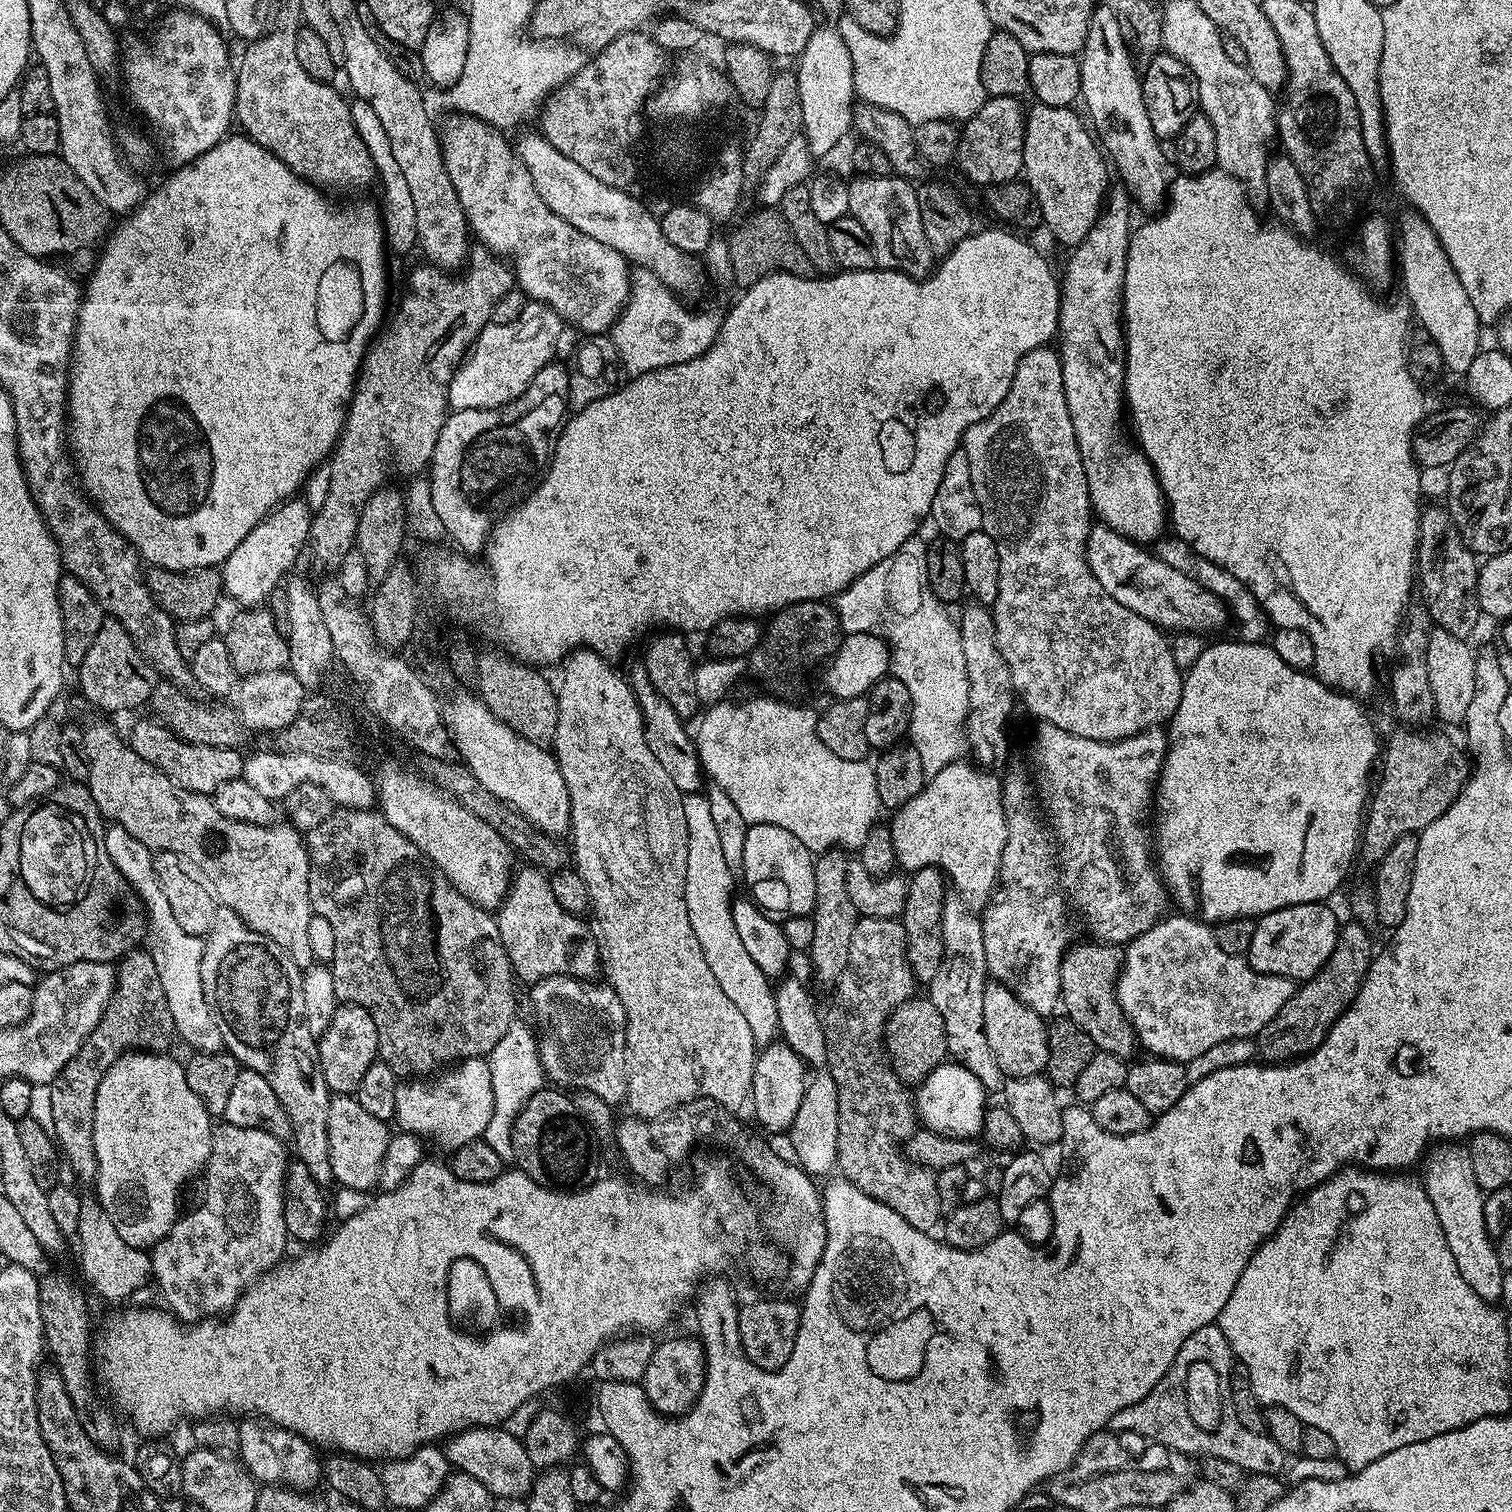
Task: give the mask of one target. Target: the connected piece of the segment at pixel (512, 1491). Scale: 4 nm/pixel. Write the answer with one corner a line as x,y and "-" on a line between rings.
500,1426
468,1428
465,1432
449,1436
442,1451
456,1472
465,1472
470,1474
470,1478
478,1478
478,1482
482,1482
482,1486
490,1490
493,1498
500,1499
500,1496
504,1500
512,1500
515,1496
524,1498
532,1489
534,1469
517,1433
515,1436
512,1432
503,1432
504,1430

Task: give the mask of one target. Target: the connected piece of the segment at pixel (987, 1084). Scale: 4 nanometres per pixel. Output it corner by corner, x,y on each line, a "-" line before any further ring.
948,894
944,898
942,910
942,942
944,957
938,974
934,974
932,983
927,985
927,999
942,1014
945,1026
945,1042
947,1055
955,1063
960,1064
978,1082
982,1082
985,1090
999,1089
1002,1084
1000,1067
994,1062
994,1054
986,1043
984,1023
982,1022
982,990
989,983
988,967
986,966
986,946
982,938
982,920
973,909
964,903
959,894

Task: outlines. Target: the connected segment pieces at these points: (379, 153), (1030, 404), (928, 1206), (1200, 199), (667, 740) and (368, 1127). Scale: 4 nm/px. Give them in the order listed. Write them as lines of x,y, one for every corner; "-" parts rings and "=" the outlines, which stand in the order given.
353,99
349,105
351,118
356,133
362,138
366,150
370,154
372,164
376,168
379,184
382,184
382,202
380,201
381,220
384,224
385,243
389,251
406,254
417,245
417,222
415,221
414,198
408,189
407,179
394,159
394,150
390,150
390,138
386,138
386,130
382,126
378,114
365,99
=
1045,346
1030,350
1018,362
1018,368
1014,374
1014,382
1002,398
1002,402
982,422
970,426
970,430
964,432
962,450
970,461
970,482
974,486
974,494
978,498
978,506
982,510
981,529
998,546
998,598
990,605
990,611
996,627
996,641
1002,658
1006,658
1006,666
1010,666
1012,675
1012,687
1024,699
1024,704
1037,717
1037,721
1045,724
1058,726
1058,730
1066,730
1078,738
1090,738
1098,742
1113,744
1115,740
1125,740
1139,732
1145,732
1148,728
1154,728
1171,721
1172,715
1178,710
1178,702
1182,698
1182,686
1184,676
1177,666
1176,659
1172,654
1172,644
1167,640
1165,633
1157,628
1146,618
1134,614
1122,602
1114,602
1106,590
1094,578
1094,574
1088,565
1088,559
1084,553
1084,547
1088,541
1088,531
1094,523
1092,511
1092,499
1088,493
1088,483
1084,473
1084,459
1080,453
1080,447
1074,434
1074,422
1070,422
1070,410
1066,406
1066,394
1062,386
1062,366
1060,354
1055,347
=
859,917
850,937
850,958
846,970
834,985
836,997
823,1017
828,1073
838,1086
838,1150
836,1168
839,1175
850,1181
862,1194
890,1206
894,1214
902,1214
910,1226
919,1232
928,1232
941,1219
938,1191
935,1185
937,1173
908,1159
902,1151
902,1142
912,1139
918,1128
918,1117
914,1107
914,1096
909,1085
900,1080
892,1068
885,1051
885,1024
896,1007
911,1000
918,992
910,962
906,958
906,934
899,919
=
1211,170
1211,171
1209,171
1209,172
1204,172
1204,173
1202,173
1202,174
1200,174
1200,175
1185,175
1185,174
1180,174
1180,175
1177,175
1177,176
1176,176
1176,177
1175,177
1175,179
1173,179
1173,181
1172,181
1172,183
1171,183
1171,185
1170,185
1170,187
1169,187
1169,189
1168,189
1168,198
1167,198
1167,201
1166,201
1166,207
1165,207
1165,208
1164,208
1164,209
1163,209
1163,211
1161,211
1161,212
1160,212
1160,213
1159,213
1159,214
1156,214
1156,215
1153,215
1153,216
1156,216
1156,217
1154,217
1154,218
1153,218
1153,220
1148,220
1148,221
1146,221
1146,222
1145,222
1145,224
1144,224
1144,225
1142,225
1142,226
1141,226
1141,228
1140,228
1140,229
1138,229
1138,230
1137,230
1137,232
1136,232
1136,229
1135,229
1135,231
1133,231
1133,232
1132,232
1132,233
1131,233
1131,236
1130,236
1130,239
1129,239
1129,242
1128,242
1128,257
1127,257
1127,258
1126,258
1126,270
1125,270
1125,271
1124,271
1124,272
1123,272
1123,273
1124,273
1124,302
1123,302
1123,305
1122,305
1122,319
1123,319
1123,322
1124,322
1124,343
1125,343
1125,345
1126,345
1126,363
1125,363
1125,366
1124,366
1124,399
1125,399
1125,401
1126,401
1126,412
1127,412
1127,415
1128,415
1128,416
1129,416
1129,417
1130,417
1130,416
1131,416
1131,415
1132,415
1132,420
1133,420
1133,422
1134,422
1134,423
1136,423
1136,440
1137,440
1137,441
1136,441
1136,440
1135,440
1135,443
1136,443
1136,444
1137,444
1137,445
1138,445
1138,447
1139,447
1139,449
1140,449
1140,451
1141,451
1141,452
1143,452
1143,453
1144,453
1144,457
1146,457
1146,459
1147,459
1147,460
1148,460
1148,461
1149,461
1149,462
1151,462
1151,463
1152,463
1152,468
1153,468
1153,469
1154,469
1154,471
1156,471
1156,476
1157,476
1157,477
1158,477
1158,479
1160,479
1160,486
1161,486
1161,488
1163,488
1163,489
1164,489
1164,498
1165,498
1165,501
1166,501
1166,507
1167,507
1167,509
1168,509
1168,511
1169,511
1169,513
1170,513
1170,528
1171,528
1171,531
1172,531
1172,528
1173,528
1173,530
1174,530
1174,531
1176,531
1176,532
1173,532
1173,533
1175,533
1175,535
1176,535
1176,536
1177,536
1177,537
1179,537
1179,539
1181,539
1181,540
1184,540
1184,541
1186,541
1186,542
1187,542
1187,543
1188,543
1188,545
1189,545
1189,546
1191,546
1191,548
1192,548
1192,550
1193,550
1193,552
1195,552
1195,553
1196,553
1196,555
1198,555
1198,556
1201,556
1201,557
1202,557
1202,558
1210,558
1210,562
1214,562
1214,563
1215,563
1215,564
1217,564
1217,565
1218,565
1218,566
1222,566
1222,567
1223,567
1223,568
1225,568
1225,569
1226,569
1226,570
1230,570
1230,574
1234,574
1234,578
1238,578
1238,582
1242,582
1242,583
1243,583
1243,584
1244,584
1244,585
1245,585
1245,586
1247,586
1247,588
1249,588
1249,590
1250,590
1250,591
1252,591
1252,593
1253,593
1253,594
1254,594
1254,598
1255,598
1255,599
1256,599
1256,600
1257,600
1257,601
1258,601
1258,602
1259,602
1259,604
1260,604
1260,605
1262,605
1262,606
1263,606
1263,607
1264,607
1264,612
1265,612
1265,614
1266,614
1266,615
1268,615
1268,618
1269,618
1269,621
1271,621
1271,623
1272,623
1272,624
1273,624
1273,625
1275,625
1275,627
1276,627
1276,628
1293,628
1293,629
1294,629
1294,630
1302,630
1302,631
1303,631
1303,632
1305,632
1305,633
1306,633
1306,634
1310,634
1310,642
1314,642
1314,650
1315,650
1315,651
1316,651
1316,666
1315,666
1315,669
1314,669
1314,675
1315,675
1315,677
1316,677
1316,679
1317,679
1317,680
1320,680
1320,681
1321,681
1321,682
1322,682
1322,683
1323,683
1323,684
1326,684
1326,685
1328,685
1328,687
1330,687
1330,688
1335,688
1335,689
1336,689
1336,691
1337,691
1337,692
1343,692
1343,693
1345,693
1345,694
1347,694
1347,695
1350,695
1350,696
1354,696
1354,697
1357,697
1357,698
1365,698
1365,697
1364,697
1364,696
1368,696
1368,695
1370,695
1370,694
1371,694
1371,692
1372,692
1372,691
1374,691
1374,690
1375,690
1375,688
1376,688
1376,651
1378,651
1378,650
1379,650
1379,648
1380,648
1380,647
1382,647
1382,646
1383,646
1383,644
1384,644
1384,643
1386,643
1386,642
1387,642
1387,640
1388,640
1388,643
1389,643
1389,642
1392,642
1392,641
1395,641
1395,639
1396,639
1396,634
1397,634
1397,631
1398,631
1398,629
1399,629
1399,627
1400,627
1400,621
1401,621
1401,620
1403,620
1403,618
1404,618
1404,614
1405,614
1405,611
1406,611
1406,609
1407,609
1407,608
1408,608
1408,607
1409,607
1409,604
1410,604
1410,601
1408,601
1408,595
1410,595
1410,594
1411,594
1411,592
1412,592
1412,584
1413,584
1413,588
1414,588
1414,569
1415,569
1415,566
1416,566
1416,539
1418,539
1418,538
1419,538
1419,537
1420,537
1420,514
1421,514
1421,511
1422,511
1422,503
1421,503
1421,504
1420,504
1420,475
1422,475
1422,469
1421,469
1421,467
1420,467
1420,465
1419,465
1419,464
1417,464
1417,463
1416,463
1416,459
1415,459
1415,458
1413,458
1413,456
1412,456
1412,435
1414,435
1414,434
1415,434
1415,433
1416,433
1416,428
1417,428
1417,426
1419,426
1419,425
1420,425
1420,421
1421,421
1421,420
1423,420
1423,419
1424,419
1424,417
1425,417
1425,415
1426,415
1426,412
1425,412
1425,409
1423,409
1423,410
1422,410
1422,409
1420,409
1420,392
1422,392
1422,388
1421,388
1421,385
1418,385
1418,384
1416,384
1416,383
1415,383
1415,382
1414,382
1414,378
1410,378
1410,374
1409,374
1409,373
1408,373
1408,353
1407,353
1407,351
1406,351
1406,337
1407,337
1407,336
1408,336
1408,335
1409,335
1409,332
1410,332
1410,327
1409,327
1409,328
1408,328
1408,316
1409,316
1409,320
1410,320
1410,308
1409,308
1409,305
1408,305
1408,304
1407,304
1407,303
1404,303
1404,302
1401,302
1401,304
1387,304
1387,302
1386,302
1386,301
1384,301
1384,300
1379,300
1379,298
1378,298
1378,297
1376,297
1376,296
1372,296
1372,292
1373,292
1373,289
1372,289
1372,288
1371,288
1371,287
1369,287
1369,285
1368,285
1368,284
1367,284
1367,283
1365,283
1365,281
1364,281
1364,280
1363,280
1363,279
1361,279
1361,277
1360,277
1360,276
1359,276
1359,275
1357,275
1357,273
1356,273
1356,272
1355,272
1355,271
1353,271
1353,269
1352,269
1352,268
1351,268
1351,267
1348,267
1348,268
1349,268
1349,269
1348,269
1348,268
1343,268
1343,266
1342,266
1342,265
1340,265
1340,264
1339,264
1339,262
1338,262
1338,261
1336,261
1336,260
1335,260
1335,258
1334,258
1334,257
1332,257
1332,256
1331,256
1331,254
1330,254
1330,253
1328,253
1328,252
1323,252
1323,250
1322,250
1322,249
1320,249
1320,248
1319,248
1319,246
1318,246
1318,245
1316,245
1316,244
1308,244
1308,243
1312,243
1312,242
1309,242
1309,241
1308,241
1308,240
1307,240
1307,239
1304,239
1304,238
1301,238
1301,237
1299,237
1299,236
1297,236
1297,235
1296,235
1296,233
1295,233
1295,232
1293,232
1293,231
1292,231
1292,229
1291,229
1291,228
1289,228
1289,227
1287,227
1287,226
1285,226
1285,225
1283,225
1283,224
1281,224
1281,223
1279,223
1279,222
1271,222
1271,223
1272,223
1272,224
1263,224
1263,222
1262,222
1262,221
1260,221
1260,216
1259,216
1259,214
1258,214
1258,213
1256,213
1256,212
1255,212
1255,210
1254,210
1254,209
1252,209
1252,208
1251,208
1251,206
1252,206
1252,207
1253,207
1253,205
1252,205
1252,204
1251,204
1251,203
1250,203
1250,197
1249,197
1249,195
1248,195
1248,193
1247,193
1247,191
1246,191
1246,189
1245,189
1245,187
1244,187
1244,185
1243,185
1243,184
1241,184
1241,183
1240,183
1240,181
1239,181
1239,180
1236,180
1236,179
1234,179
1234,178
1233,178
1233,176
1231,176
1231,175
1230,175
1230,174
1226,174
1226,173
1225,173
1225,172
1221,172
1221,171
1219,171
1219,170
=
636,662
636,665
633,666
630,685
644,719
646,746
650,746
650,750
654,750
654,758
658,758
658,762
662,762
662,770
666,770
666,774
670,774
670,779
674,781
674,786
678,786
680,792
699,793
705,787
706,773
700,764
700,755
696,753
693,737
689,733
687,736
683,726
680,725
683,724
682,718
656,692
643,663
=
333,1095
330,1102
330,1166
333,1181
352,1192
368,1192
379,1185
390,1139
389,1125
362,1110
355,1095

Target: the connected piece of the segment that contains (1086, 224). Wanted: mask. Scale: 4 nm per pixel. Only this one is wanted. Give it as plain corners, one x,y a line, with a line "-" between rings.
1039,102
1033,105
1024,118
1022,179
1030,186
1034,198
1038,198
1043,227
1056,235
1058,243
1075,246
1086,238
1105,207
1110,168
1105,153
1079,111

